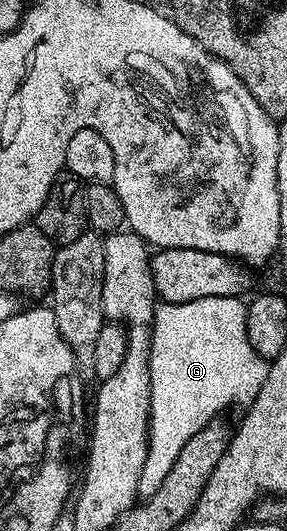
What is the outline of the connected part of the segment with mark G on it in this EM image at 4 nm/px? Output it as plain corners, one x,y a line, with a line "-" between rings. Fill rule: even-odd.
238,296
198,298
181,304
161,303
152,320
150,342
150,410
148,453
138,478
138,493
147,498
162,486
182,446
237,400
248,406
266,382
269,361
252,349
246,334
247,303

